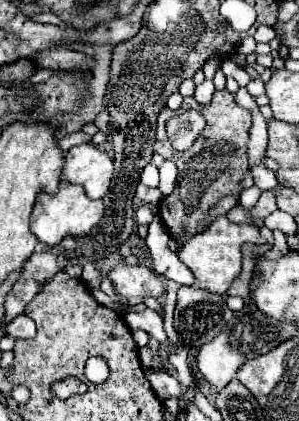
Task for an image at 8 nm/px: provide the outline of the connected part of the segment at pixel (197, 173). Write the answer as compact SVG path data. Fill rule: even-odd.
M216 90L210 104L198 104L194 98L184 98L184 108L200 110L206 118L206 128L200 132L196 142L190 150L176 150L164 132L164 116L158 116L158 132L154 142L154 152L162 154L166 160L172 160L178 166L178 180L176 188L170 196L162 198L160 202L160 216L170 236L178 240L182 246L194 234L200 234L206 228L208 212L228 194L240 196L244 190L242 178L248 172L248 140L252 128L252 116L246 108L234 102L234 96L228 90Z

